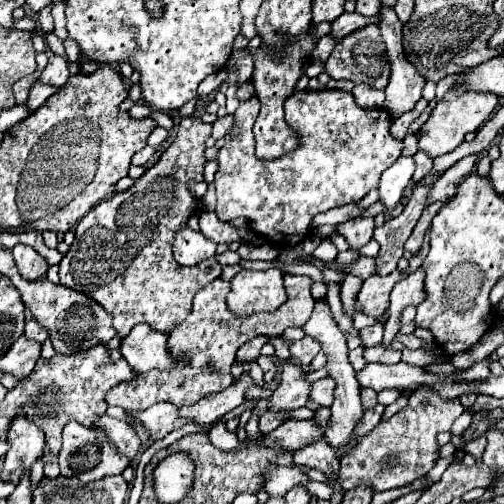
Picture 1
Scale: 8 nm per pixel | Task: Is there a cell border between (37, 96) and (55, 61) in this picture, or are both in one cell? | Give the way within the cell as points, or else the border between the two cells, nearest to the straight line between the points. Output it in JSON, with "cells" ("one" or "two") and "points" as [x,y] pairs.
{"cells":"two","points":[[38,81],[46,85],[52,85],[52,87],[56,88],[64,86]]}

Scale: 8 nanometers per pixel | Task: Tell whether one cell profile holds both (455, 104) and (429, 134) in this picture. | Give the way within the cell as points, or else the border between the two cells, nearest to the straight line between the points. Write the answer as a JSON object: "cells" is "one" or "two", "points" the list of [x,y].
{"cells":"one","points":[[446,122]]}

